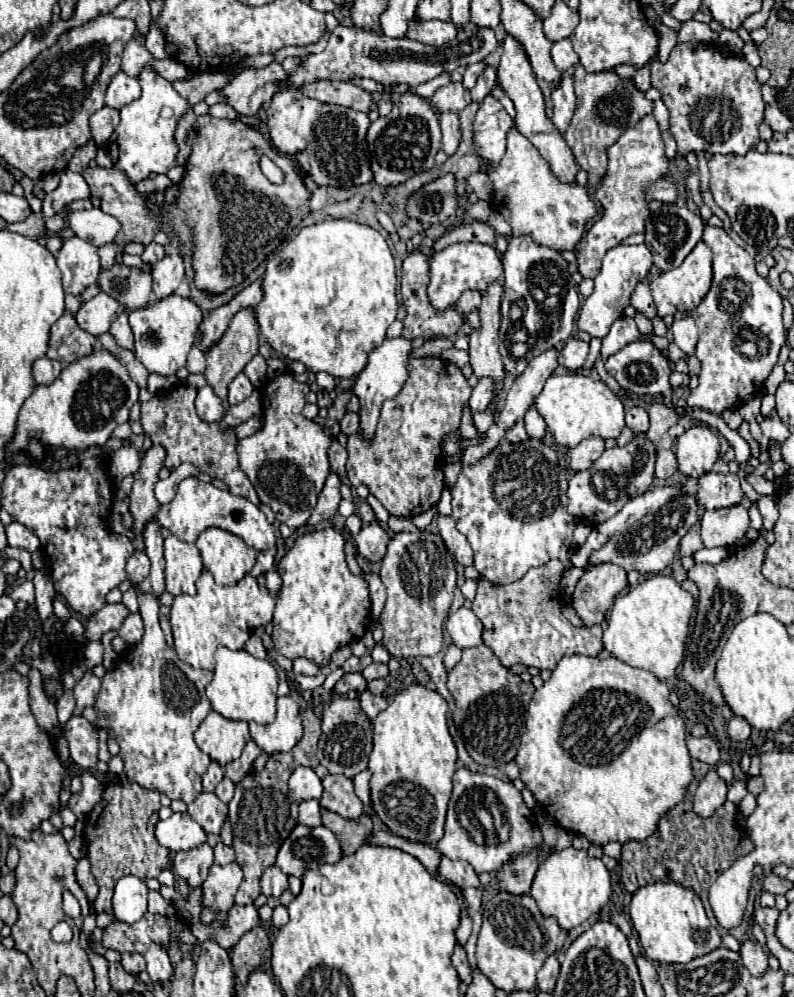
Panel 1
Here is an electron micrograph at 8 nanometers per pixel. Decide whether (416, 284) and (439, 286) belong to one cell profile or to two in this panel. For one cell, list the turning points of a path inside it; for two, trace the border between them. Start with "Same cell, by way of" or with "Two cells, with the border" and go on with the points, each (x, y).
Two cells, with the border (431, 256), (430, 284), (427, 288), (427, 294), (432, 305), (437, 310), (445, 310), (446, 307), (457, 304)

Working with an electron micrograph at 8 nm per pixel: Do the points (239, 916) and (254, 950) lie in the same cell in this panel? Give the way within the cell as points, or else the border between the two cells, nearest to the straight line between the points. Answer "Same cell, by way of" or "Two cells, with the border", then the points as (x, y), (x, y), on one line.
Two cells, with the border (231, 952), (234, 945), (248, 931), (262, 925)

